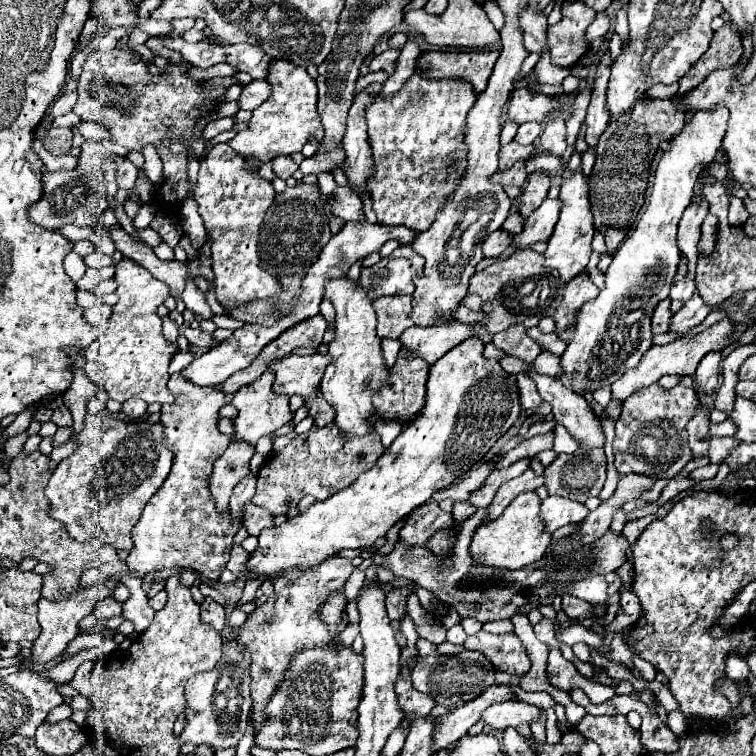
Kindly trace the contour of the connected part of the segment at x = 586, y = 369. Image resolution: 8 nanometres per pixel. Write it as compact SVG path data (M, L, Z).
M722 105L694 113L684 129L670 141L670 149L664 151L656 169L656 179L646 211L636 227L628 233L626 241L614 253L606 271L604 289L594 301L582 307L576 325L578 329L574 331L574 337L562 355L564 375L558 379L578 395L586 395L598 387L612 385L628 369L636 367L640 357L652 347L650 317L654 313L654 305L668 299L674 273L678 271L678 221L682 219L684 209L690 205L698 173L714 161L714 155L722 145L726 121L728 109L722 109Z

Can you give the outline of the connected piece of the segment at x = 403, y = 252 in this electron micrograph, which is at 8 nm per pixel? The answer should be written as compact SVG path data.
M402 245L376 265L362 269L358 283L372 299L382 295L412 295L414 277L422 273L422 265L422 257L410 245Z

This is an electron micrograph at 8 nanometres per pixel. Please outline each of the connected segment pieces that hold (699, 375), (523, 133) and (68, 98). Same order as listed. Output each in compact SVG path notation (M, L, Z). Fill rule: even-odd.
M712 351L700 361L696 369L696 375L694 375L696 385L706 395L712 395L720 381L720 361L722 361L722 355L718 351Z
M522 123L518 133L516 133L516 141L522 143L522 145L528 145L528 143L534 143L542 133L542 125L540 123Z
M64 93L62 97L58 97L52 107L50 107L50 117L58 117L58 115L64 115L68 111L72 111L72 107L76 105L76 99L78 99L78 93Z

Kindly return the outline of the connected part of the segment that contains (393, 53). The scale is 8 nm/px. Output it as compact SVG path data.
M389 48L384 53L374 58L369 64L370 72L384 71L392 75L395 71L395 62L397 61L400 53L399 50Z

